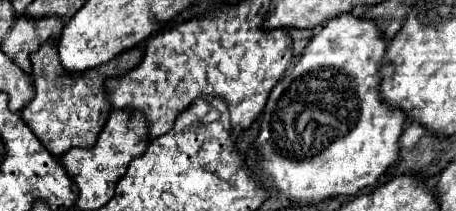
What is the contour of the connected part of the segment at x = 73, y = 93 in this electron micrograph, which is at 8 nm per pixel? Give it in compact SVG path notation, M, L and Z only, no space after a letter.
M47 41L31 55L33 63L33 83L35 83L35 97L33 101L21 111L23 121L31 127L37 139L47 147L49 153L61 157L73 147L91 147L95 145L105 121L111 113L111 103L107 99L107 79L125 71L131 71L135 65L141 63L145 49L133 47L121 57L111 59L95 69L87 69L85 73L67 73L59 63L59 51L55 41Z

